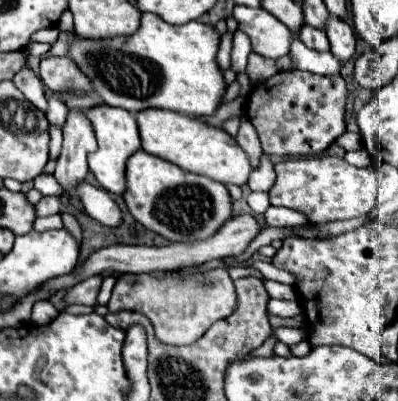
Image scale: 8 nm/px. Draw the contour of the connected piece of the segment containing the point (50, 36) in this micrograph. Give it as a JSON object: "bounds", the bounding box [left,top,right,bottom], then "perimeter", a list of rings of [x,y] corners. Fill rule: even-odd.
{"bounds":[29,26,59,42],"perimeter":[[[51,26],[51,28],[35,32],[29,42],[49,42],[49,40],[57,40],[57,36],[59,36],[59,30],[55,26]]]}

